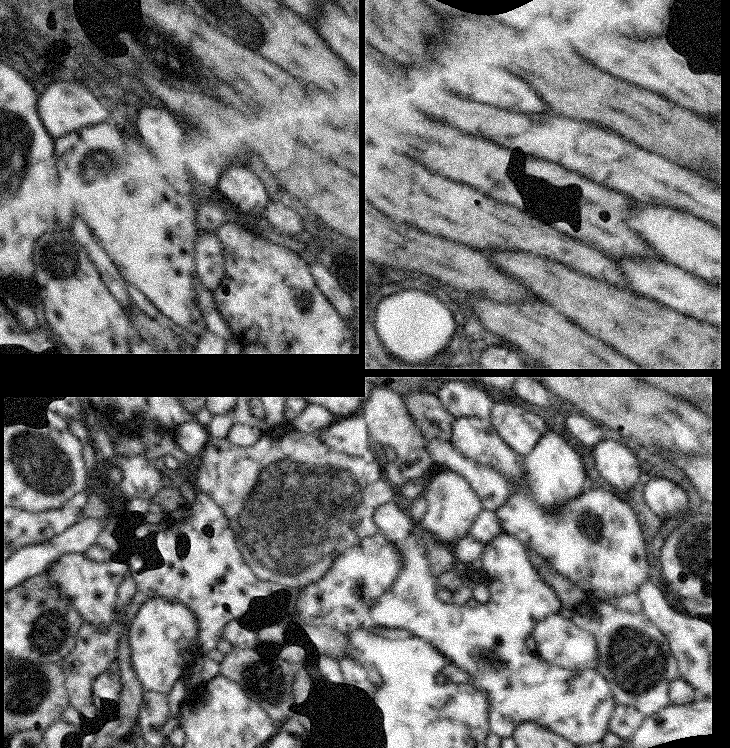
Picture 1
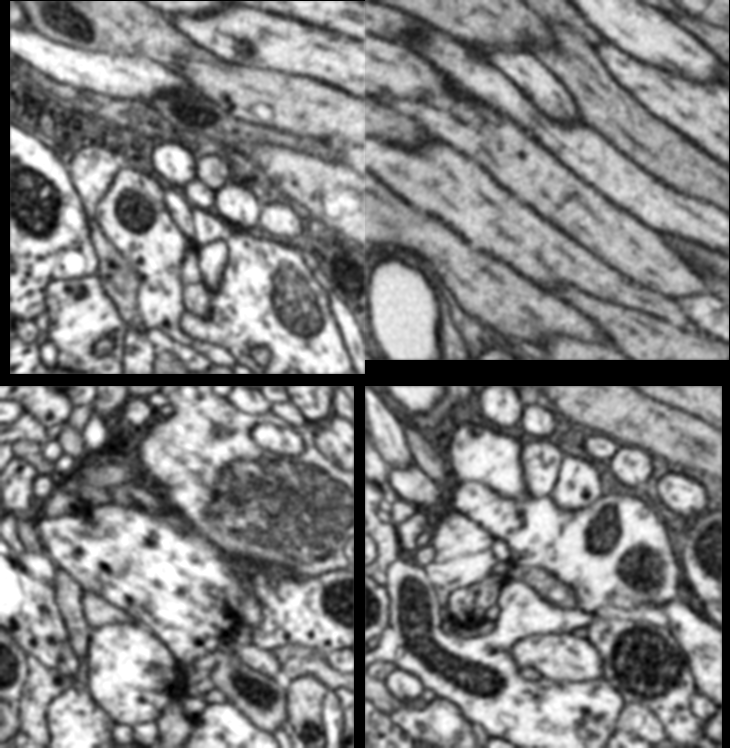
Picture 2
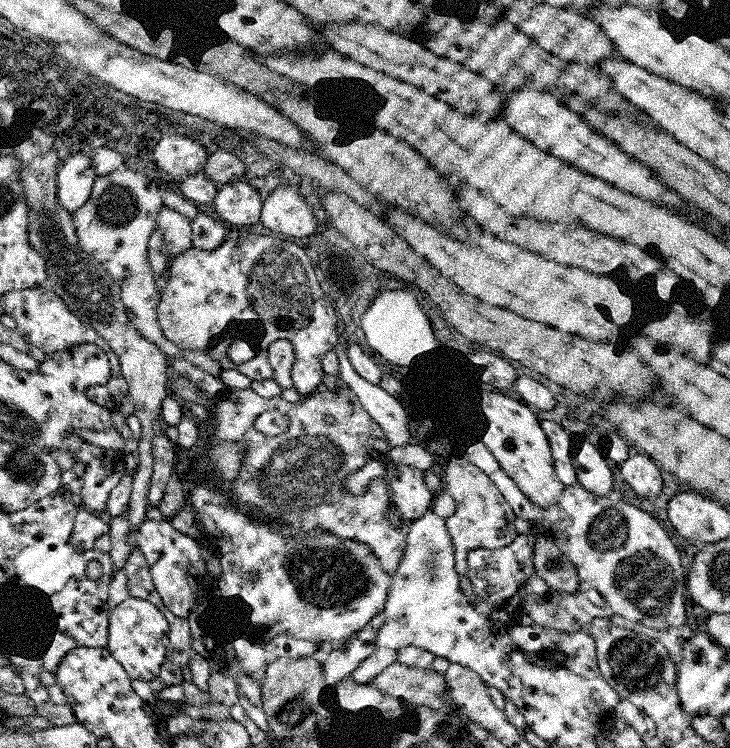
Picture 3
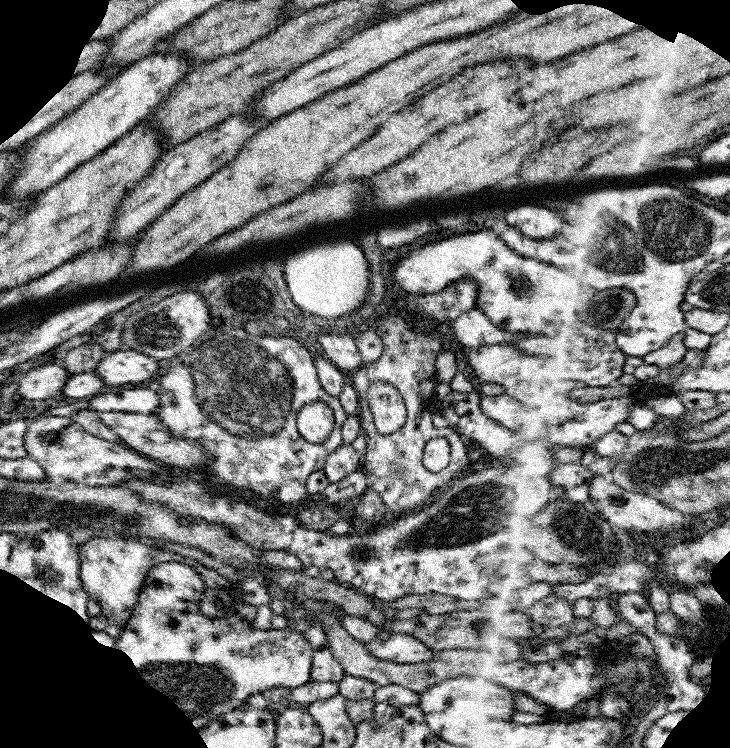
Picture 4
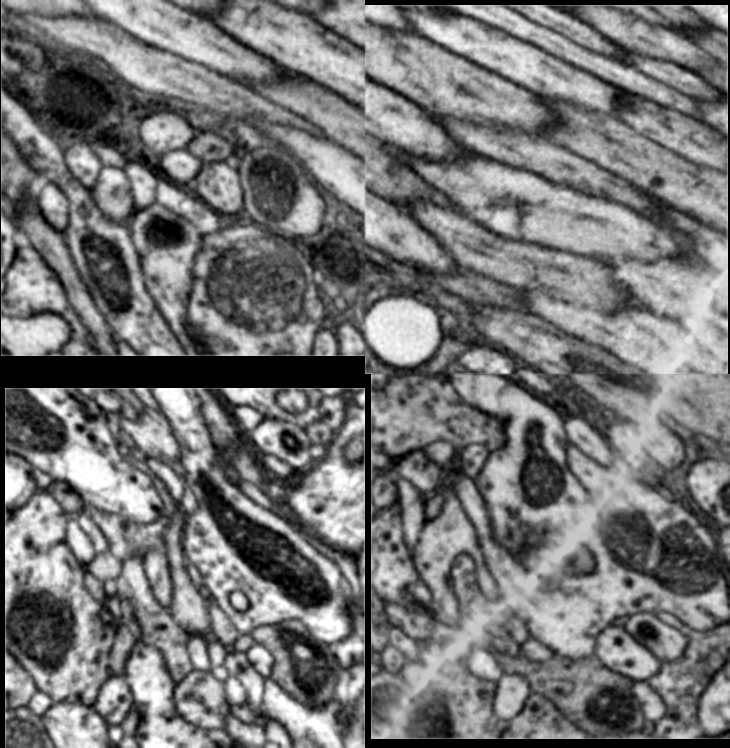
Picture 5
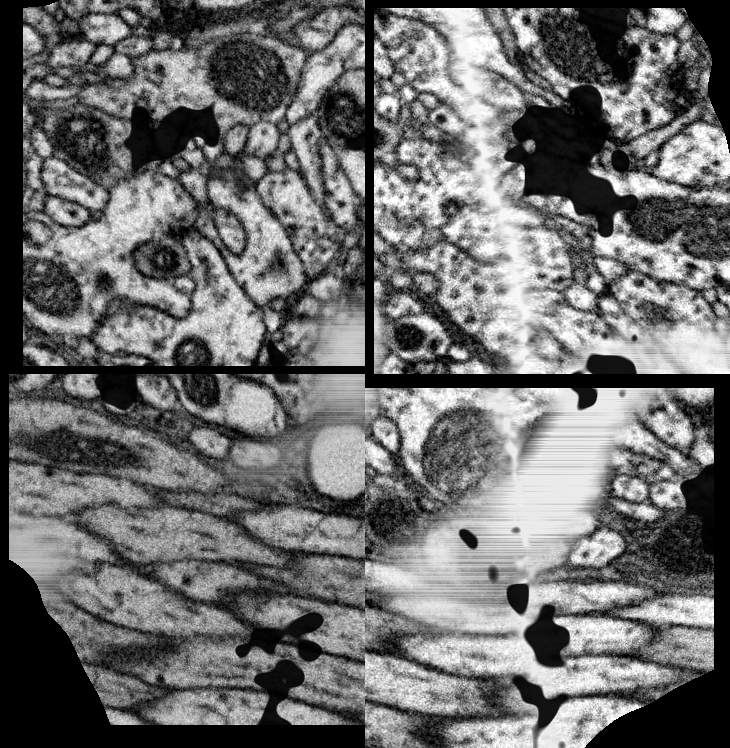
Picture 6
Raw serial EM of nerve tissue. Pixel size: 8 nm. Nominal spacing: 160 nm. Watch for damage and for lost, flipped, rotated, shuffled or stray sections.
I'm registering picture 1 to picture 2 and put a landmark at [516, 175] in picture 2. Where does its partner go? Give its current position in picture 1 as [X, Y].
[508, 193]

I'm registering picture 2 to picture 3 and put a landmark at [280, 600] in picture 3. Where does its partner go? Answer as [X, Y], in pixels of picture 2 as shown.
[298, 616]

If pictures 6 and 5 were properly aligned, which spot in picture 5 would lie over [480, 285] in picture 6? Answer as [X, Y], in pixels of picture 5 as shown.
[225, 460]

